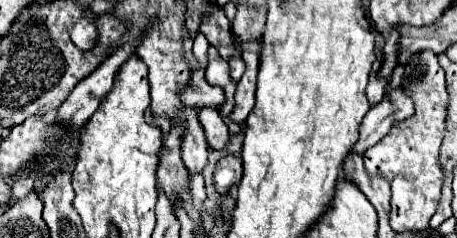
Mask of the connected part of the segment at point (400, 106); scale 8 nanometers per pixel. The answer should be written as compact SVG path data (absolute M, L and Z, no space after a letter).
M394 89L390 95L382 99L382 103L374 105L360 127L360 139L354 145L356 153L366 153L374 143L378 143L392 127L392 121L402 121L414 115L414 101L412 97L402 89Z

